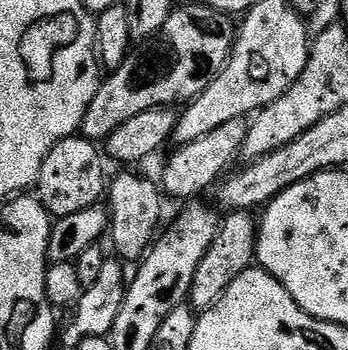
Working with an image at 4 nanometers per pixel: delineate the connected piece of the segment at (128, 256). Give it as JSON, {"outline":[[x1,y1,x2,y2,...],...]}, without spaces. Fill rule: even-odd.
{"outline":[[120,171,116,178,111,178,106,189,106,208,110,214,110,238,112,249,121,262,139,262,152,247,161,232,160,216,164,213,162,189,148,177,139,177,136,171]]}

